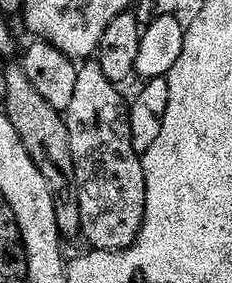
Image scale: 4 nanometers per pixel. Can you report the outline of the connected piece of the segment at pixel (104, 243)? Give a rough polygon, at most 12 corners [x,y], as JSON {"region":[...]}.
{"region":[[97,59],[64,114],[81,239],[134,245],[146,213],[130,109]]}

